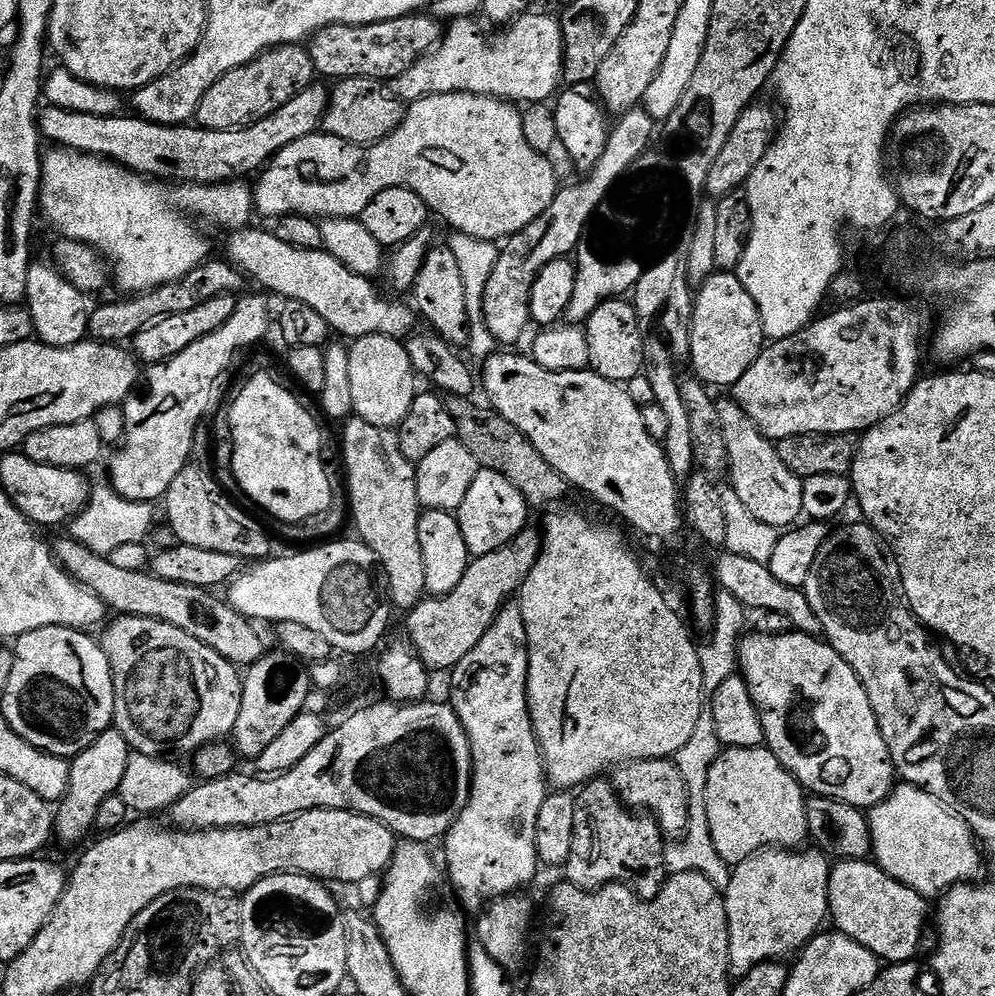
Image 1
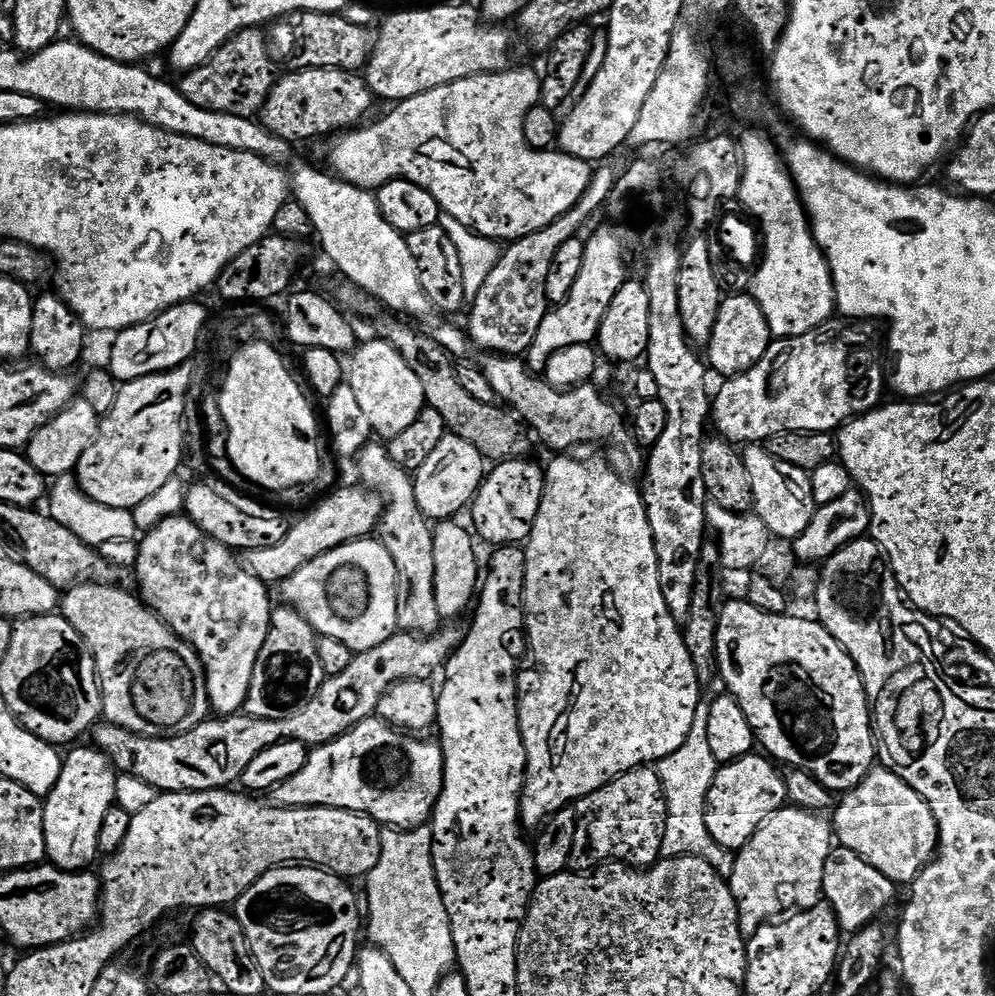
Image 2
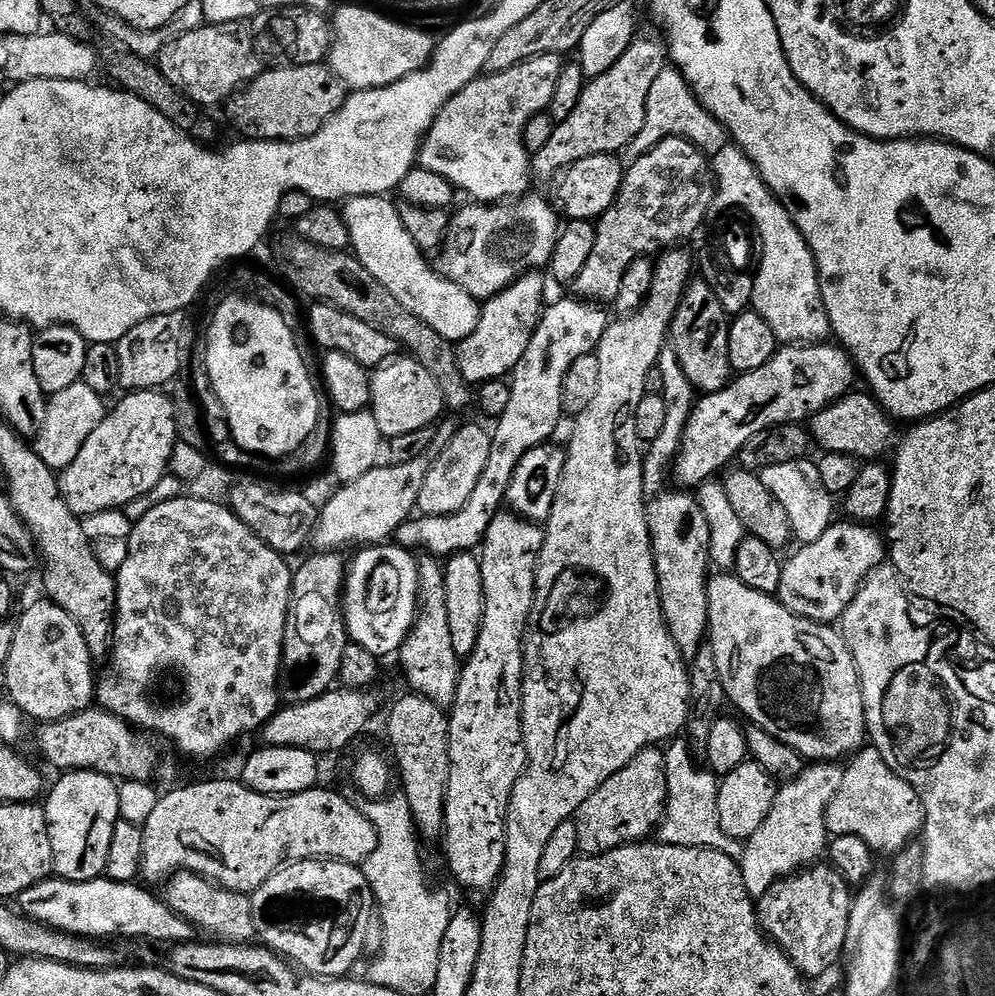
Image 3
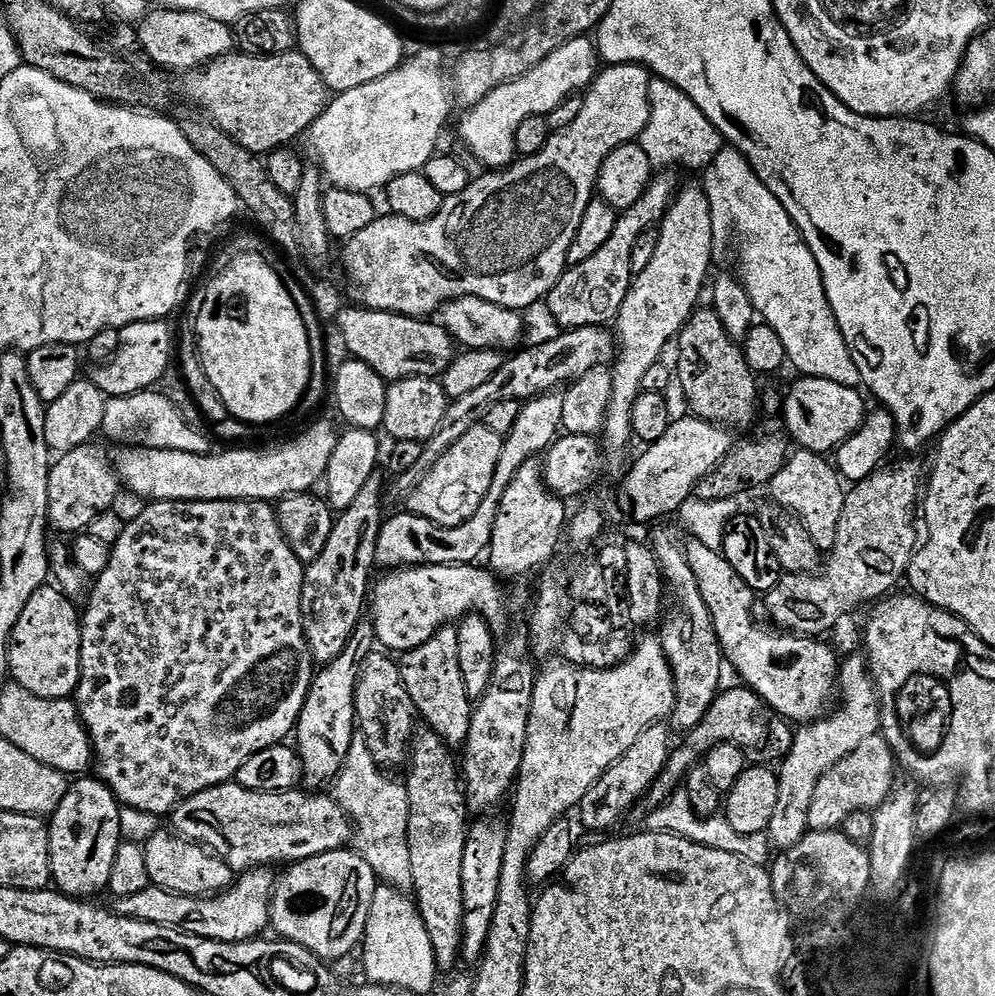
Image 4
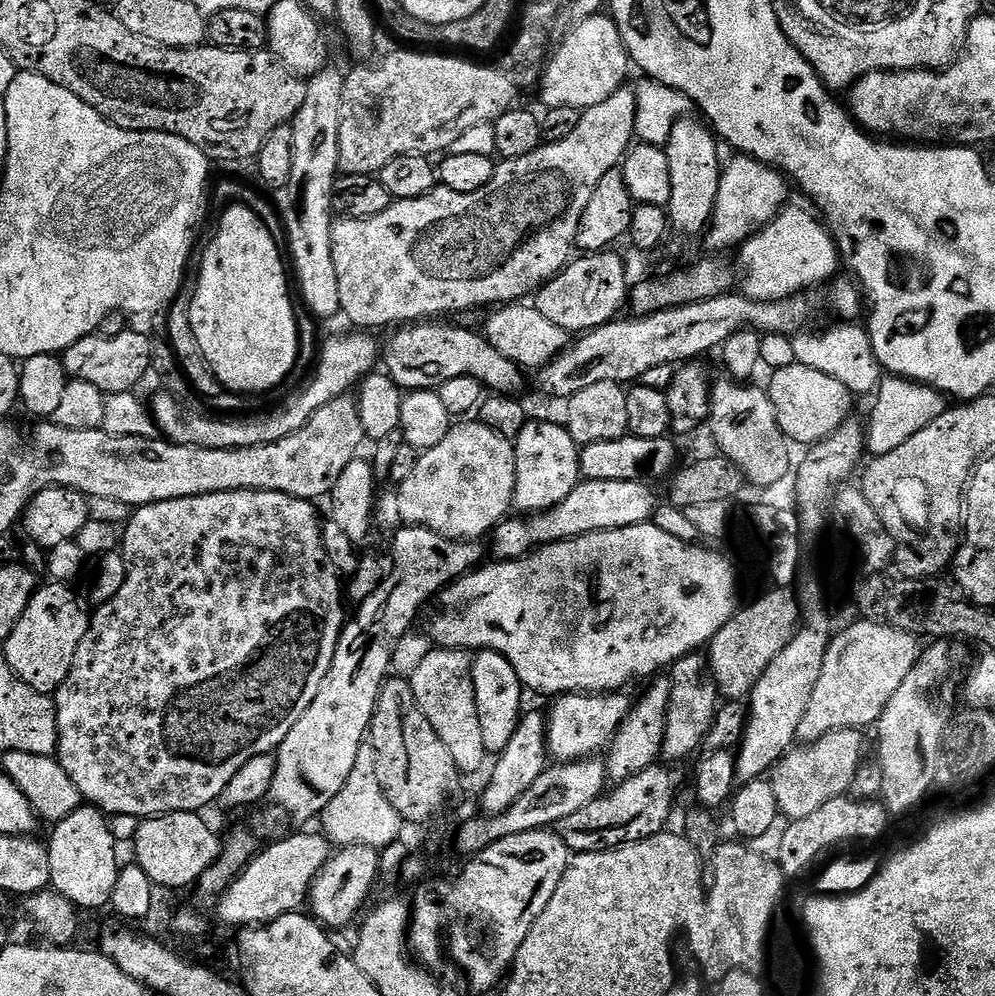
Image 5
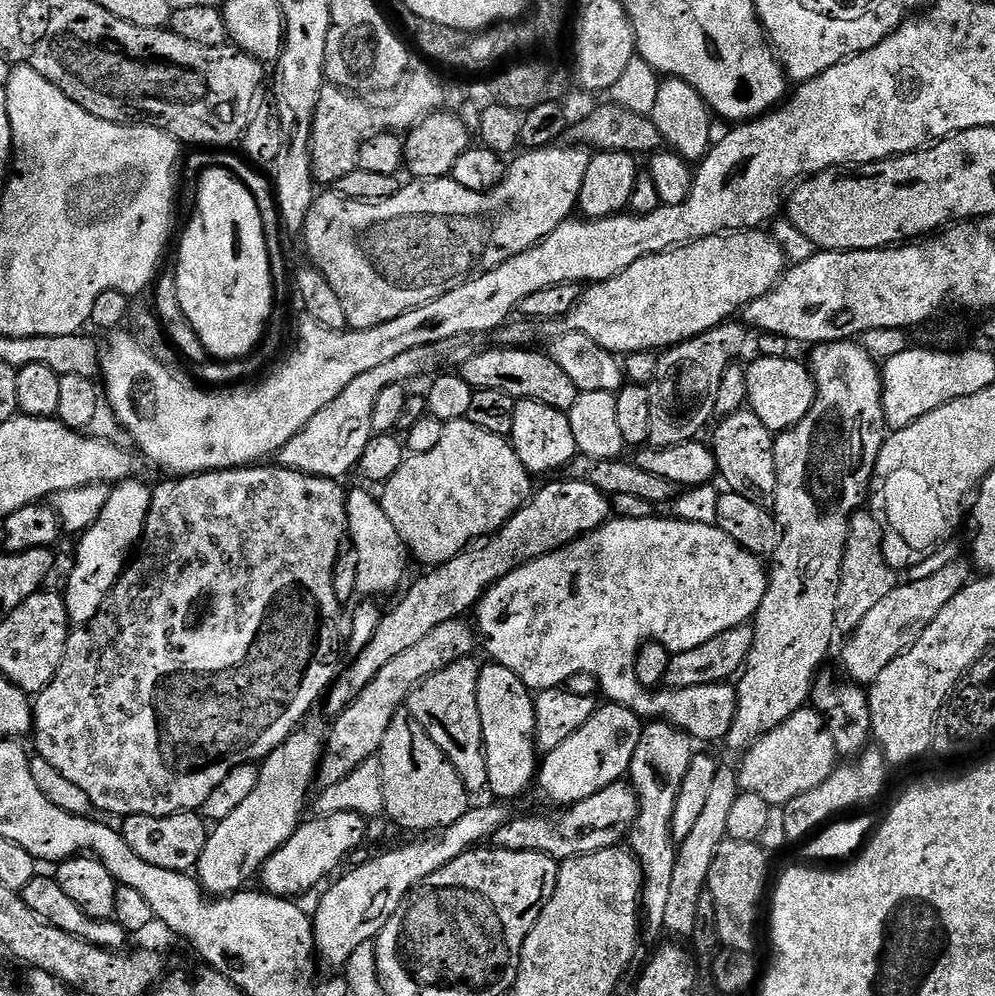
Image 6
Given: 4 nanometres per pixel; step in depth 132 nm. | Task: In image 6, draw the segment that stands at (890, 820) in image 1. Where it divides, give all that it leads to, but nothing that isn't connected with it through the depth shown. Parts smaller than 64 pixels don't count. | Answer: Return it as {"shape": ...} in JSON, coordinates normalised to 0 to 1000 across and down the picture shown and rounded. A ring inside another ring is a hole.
{"shape":[[[812,709],[760,744],[745,763],[748,763],[742,767],[745,792],[762,797],[773,809],[793,807],[798,801],[826,789],[842,770],[838,741],[834,741],[827,719]]]}

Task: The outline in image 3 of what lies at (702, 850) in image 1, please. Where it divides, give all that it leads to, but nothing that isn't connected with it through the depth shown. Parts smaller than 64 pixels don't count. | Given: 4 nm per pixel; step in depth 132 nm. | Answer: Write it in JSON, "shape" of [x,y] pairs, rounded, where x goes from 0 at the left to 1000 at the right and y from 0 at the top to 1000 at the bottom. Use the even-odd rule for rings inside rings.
{"shape":[[[679,741],[670,748],[669,785],[671,786],[671,809],[661,832],[662,846],[686,851],[713,851],[730,857],[738,864],[748,861],[748,847],[734,841],[722,825],[722,793],[724,788],[719,775],[706,769],[691,751],[690,742]]]}

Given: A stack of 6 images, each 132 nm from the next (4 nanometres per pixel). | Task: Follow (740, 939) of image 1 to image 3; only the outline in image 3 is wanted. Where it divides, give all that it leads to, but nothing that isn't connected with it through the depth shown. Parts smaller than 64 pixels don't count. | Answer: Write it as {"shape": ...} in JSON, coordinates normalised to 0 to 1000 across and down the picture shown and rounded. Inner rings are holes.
{"shape":[[[816,765],[809,770],[802,781],[783,788],[778,809],[774,809],[774,817],[770,817],[770,825],[758,833],[758,837],[748,847],[748,861],[743,864],[744,872],[748,879],[752,897],[758,902],[763,902],[778,890],[778,886],[787,884],[813,869],[819,868],[829,858],[834,847],[834,836],[830,829],[830,817],[838,797],[846,790],[848,771],[840,765]]]}

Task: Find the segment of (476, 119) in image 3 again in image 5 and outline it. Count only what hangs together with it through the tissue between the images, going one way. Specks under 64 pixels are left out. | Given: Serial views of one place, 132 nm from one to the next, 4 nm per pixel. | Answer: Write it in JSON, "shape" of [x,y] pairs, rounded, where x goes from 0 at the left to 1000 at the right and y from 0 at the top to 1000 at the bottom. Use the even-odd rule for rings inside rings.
{"shape":[[[598,14],[580,20],[566,33],[567,41],[550,61],[551,69],[543,80],[543,100],[548,109],[575,106],[579,100],[598,102],[613,98],[628,85],[633,69],[631,51],[619,21],[611,14]]]}

